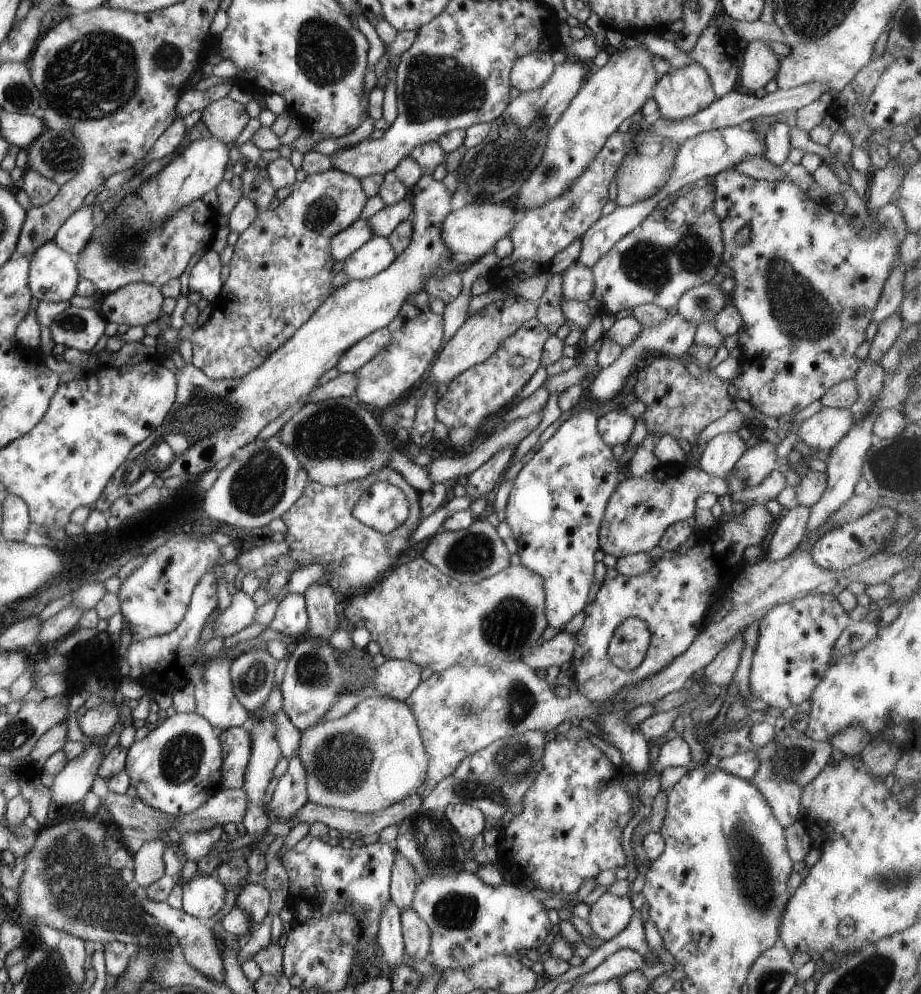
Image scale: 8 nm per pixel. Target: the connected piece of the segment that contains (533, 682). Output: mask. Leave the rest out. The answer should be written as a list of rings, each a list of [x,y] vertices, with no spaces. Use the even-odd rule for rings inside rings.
[[[518,661],[501,662],[499,667],[495,668],[482,665],[449,666],[442,672],[432,673],[427,680],[421,681],[417,688],[407,696],[405,706],[414,715],[418,734],[428,757],[423,780],[427,782],[423,784],[423,788],[417,790],[421,799],[427,796],[437,782],[453,774],[463,758],[489,746],[495,740],[525,734],[525,732],[535,732],[535,730],[547,733],[564,720],[581,720],[585,716],[590,718],[595,716],[593,706],[587,702],[587,698],[581,692],[569,693],[567,698],[557,698],[553,690],[549,690],[544,679],[537,678],[535,671],[525,662]]]

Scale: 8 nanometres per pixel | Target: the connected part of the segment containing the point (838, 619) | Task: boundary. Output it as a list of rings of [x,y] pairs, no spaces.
[[[809,594],[775,606],[760,620],[757,628],[757,642],[751,654],[751,665],[748,675],[748,688],[753,699],[759,699],[769,707],[785,710],[791,705],[799,705],[809,699],[813,686],[819,682],[825,672],[831,650],[839,634],[847,628],[851,620],[831,594]]]

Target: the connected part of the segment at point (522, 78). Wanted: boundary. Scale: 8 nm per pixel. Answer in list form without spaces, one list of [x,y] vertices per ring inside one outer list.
[[[529,52],[513,62],[509,74],[510,86],[519,93],[529,92],[539,88],[551,76],[555,65],[549,54]]]

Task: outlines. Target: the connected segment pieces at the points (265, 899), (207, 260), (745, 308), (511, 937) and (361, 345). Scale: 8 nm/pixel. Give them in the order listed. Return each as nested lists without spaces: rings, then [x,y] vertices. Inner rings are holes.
[[[262,883],[246,884],[237,893],[234,904],[249,916],[249,930],[242,935],[244,941],[249,937],[252,930],[257,928],[262,920],[269,915],[269,892]]]
[[[207,249],[205,254],[189,270],[188,290],[198,293],[209,305],[221,292],[222,283],[219,279],[220,255]]]
[[[726,169],[719,172],[713,178],[714,189],[713,212],[719,216],[721,222],[721,239],[723,240],[723,252],[721,252],[721,263],[723,266],[733,271],[735,279],[735,288],[730,292],[729,304],[737,308],[737,313],[741,314],[741,328],[737,330],[737,345],[741,351],[739,364],[741,365],[741,374],[729,382],[729,394],[733,399],[744,400],[752,407],[752,413],[760,412],[765,416],[777,419],[779,416],[792,415],[806,406],[817,401],[825,390],[831,388],[841,380],[851,380],[854,378],[858,368],[859,361],[855,358],[855,350],[864,341],[865,328],[870,323],[870,314],[875,309],[881,296],[883,286],[889,278],[889,272],[893,270],[893,262],[898,256],[899,245],[902,240],[897,240],[887,226],[881,225],[875,232],[875,237],[862,240],[856,236],[857,229],[851,224],[847,224],[841,215],[831,214],[822,204],[811,202],[804,192],[795,184],[787,180],[754,180],[753,178],[743,176],[735,170]],[[742,228],[749,230],[749,238],[743,244],[733,242],[733,236]]]
[[[457,872],[455,876],[437,876],[437,874],[431,874],[431,876],[425,876],[425,878],[420,878],[417,881],[417,886],[415,886],[415,894],[413,894],[413,904],[411,904],[412,910],[417,914],[421,921],[425,922],[427,930],[429,930],[430,936],[430,950],[428,953],[428,959],[430,962],[437,967],[440,971],[443,970],[465,970],[465,968],[471,968],[473,964],[485,960],[485,958],[493,957],[497,954],[503,956],[515,955],[519,950],[529,950],[533,948],[539,948],[549,930],[552,927],[549,918],[547,918],[546,910],[541,905],[539,900],[536,900],[531,896],[526,890],[520,890],[513,885],[501,883],[499,886],[489,886],[485,885],[475,874],[470,874],[469,872]]]
[[[386,327],[377,328],[362,340],[357,340],[356,344],[349,346],[349,349],[341,354],[335,367],[330,369],[330,374],[355,372],[359,366],[363,366],[367,360],[370,360],[379,348],[387,346],[389,334]]]

